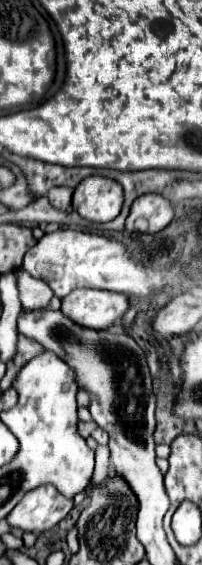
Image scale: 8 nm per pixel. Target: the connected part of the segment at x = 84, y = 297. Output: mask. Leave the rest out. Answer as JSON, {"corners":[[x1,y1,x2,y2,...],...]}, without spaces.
{"corners":[[76,290,62,298,62,312,96,330,110,330,116,326,128,312,128,296,108,292,108,290]]}

